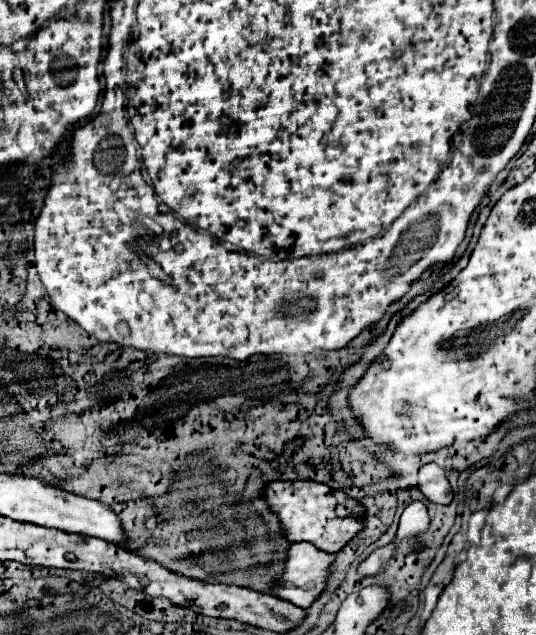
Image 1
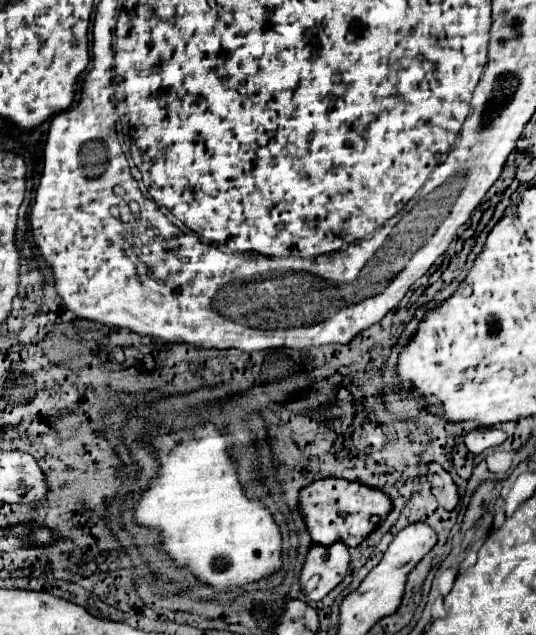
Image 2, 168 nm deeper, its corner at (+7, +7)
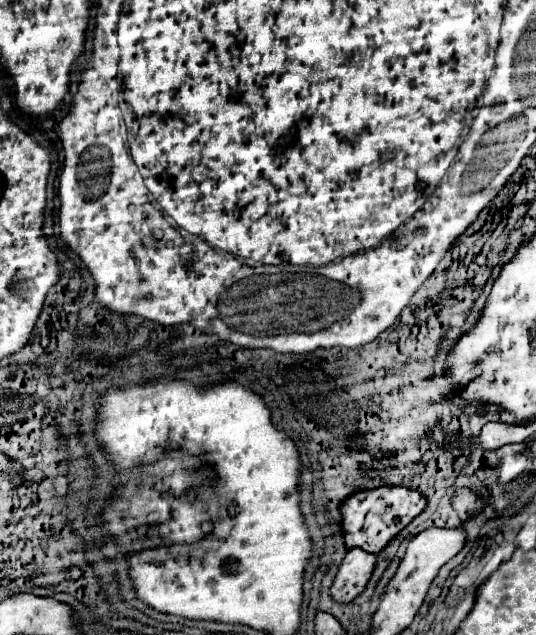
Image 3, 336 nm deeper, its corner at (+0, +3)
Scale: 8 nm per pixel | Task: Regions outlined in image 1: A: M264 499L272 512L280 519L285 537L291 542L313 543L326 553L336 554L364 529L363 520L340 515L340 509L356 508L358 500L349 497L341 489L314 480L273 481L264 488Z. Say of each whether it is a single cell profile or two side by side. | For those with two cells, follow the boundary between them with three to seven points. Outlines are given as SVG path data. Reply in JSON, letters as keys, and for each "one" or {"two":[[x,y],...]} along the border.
{"A":"one"}

